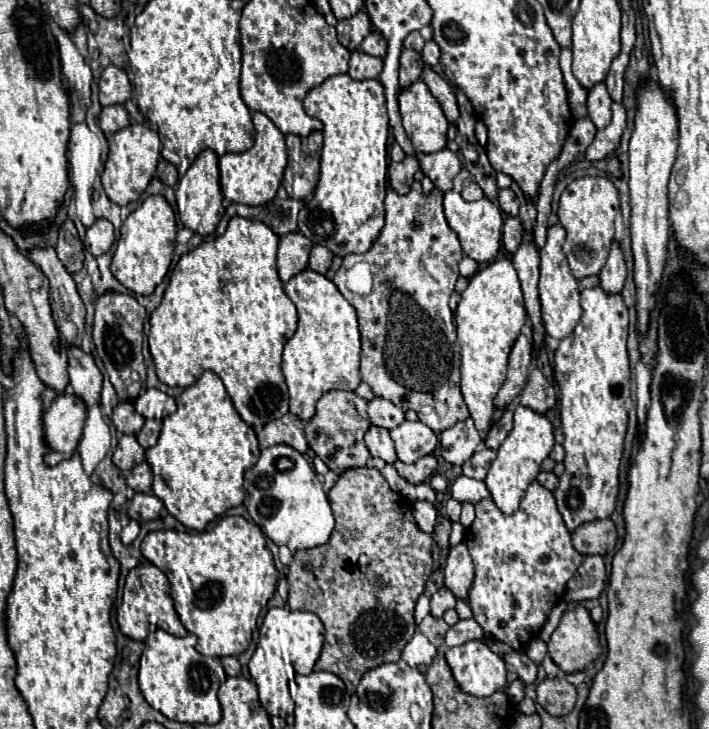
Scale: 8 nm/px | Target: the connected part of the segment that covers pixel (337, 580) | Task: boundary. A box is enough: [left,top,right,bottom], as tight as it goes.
[287,467,433,693]

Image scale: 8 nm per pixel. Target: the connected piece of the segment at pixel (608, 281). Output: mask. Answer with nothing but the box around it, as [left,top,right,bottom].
[599,241,627,295]

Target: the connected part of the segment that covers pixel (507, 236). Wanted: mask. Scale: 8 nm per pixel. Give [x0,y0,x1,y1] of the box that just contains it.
[503,217,523,253]

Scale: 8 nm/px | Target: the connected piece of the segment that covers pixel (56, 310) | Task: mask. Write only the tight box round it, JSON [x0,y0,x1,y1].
[29,249,85,347]

